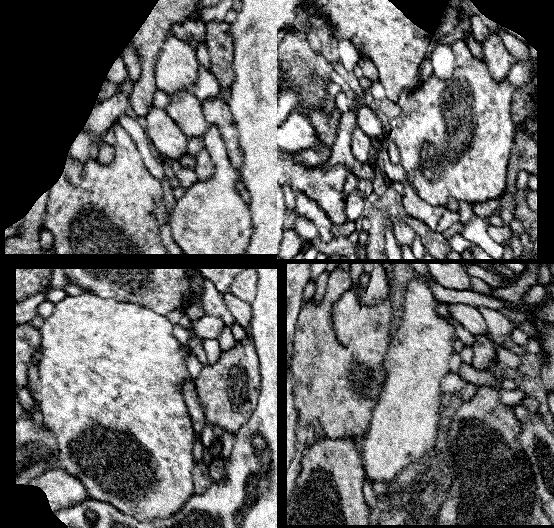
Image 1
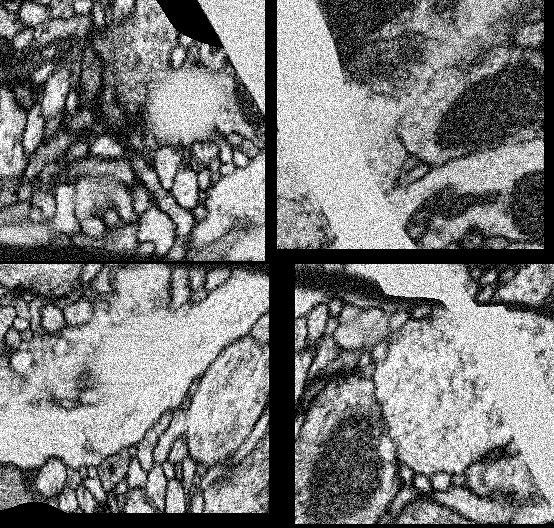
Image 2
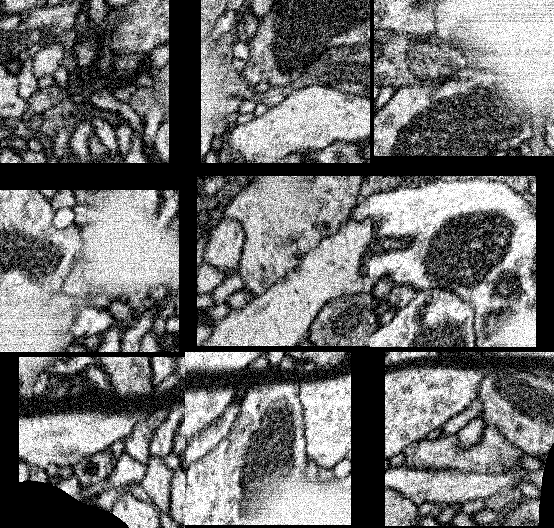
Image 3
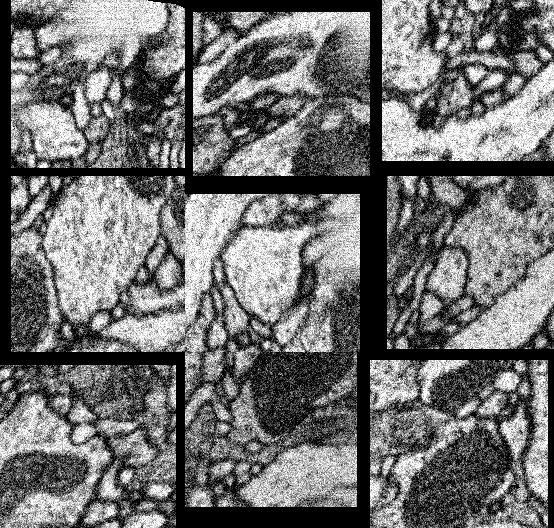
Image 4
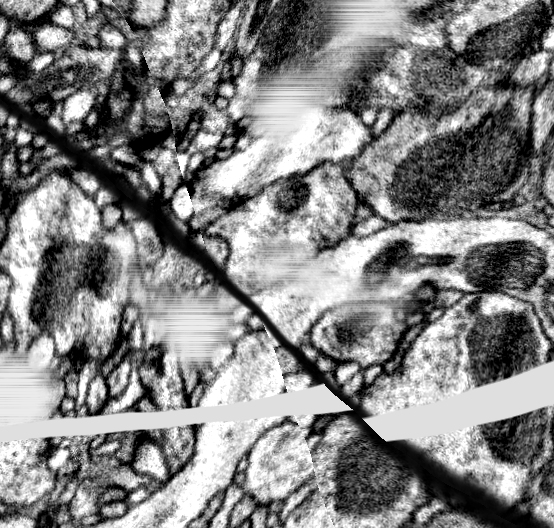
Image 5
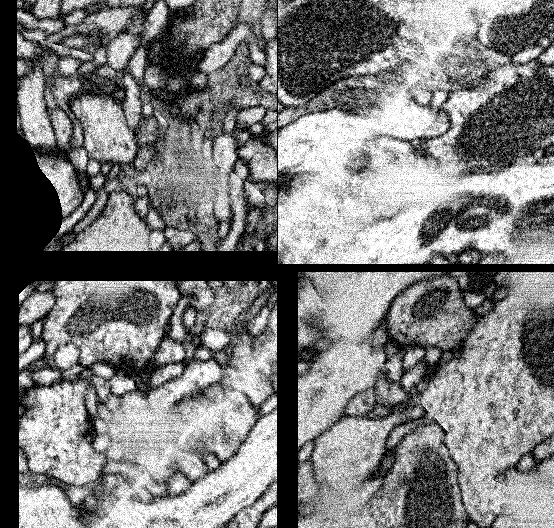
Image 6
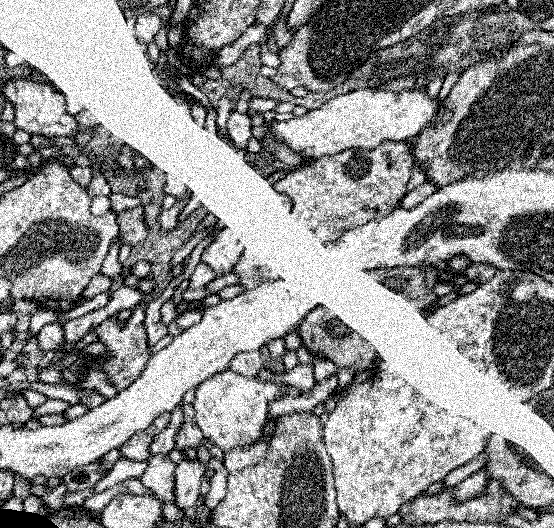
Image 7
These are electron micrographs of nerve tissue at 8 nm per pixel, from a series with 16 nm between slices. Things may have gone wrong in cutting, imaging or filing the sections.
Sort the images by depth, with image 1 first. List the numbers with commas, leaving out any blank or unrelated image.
1, 2, 5, 3, 7, 4, 6

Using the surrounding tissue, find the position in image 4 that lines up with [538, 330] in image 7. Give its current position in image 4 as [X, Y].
[352, 158]

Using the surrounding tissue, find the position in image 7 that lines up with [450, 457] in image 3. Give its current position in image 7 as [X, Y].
[448, 510]

